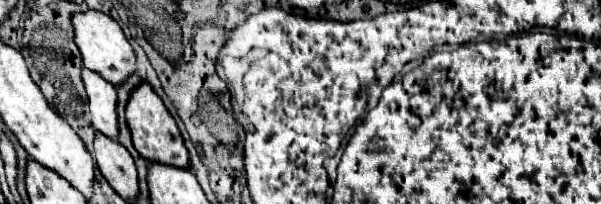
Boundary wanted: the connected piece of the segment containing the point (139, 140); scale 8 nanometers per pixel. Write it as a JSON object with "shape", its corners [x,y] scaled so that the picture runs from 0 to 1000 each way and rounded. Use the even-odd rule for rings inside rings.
{"shape":[[[233,412],[213,500],[210,529],[210,578],[213,618],[220,647],[220,696],[223,725],[246,784],[246,794],[266,794],[276,814],[293,814],[293,824],[316,824],[316,765],[306,716],[306,676],[290,598],[290,578],[280,559],[276,520],[270,510],[266,471],[250,431],[250,412]]]}

